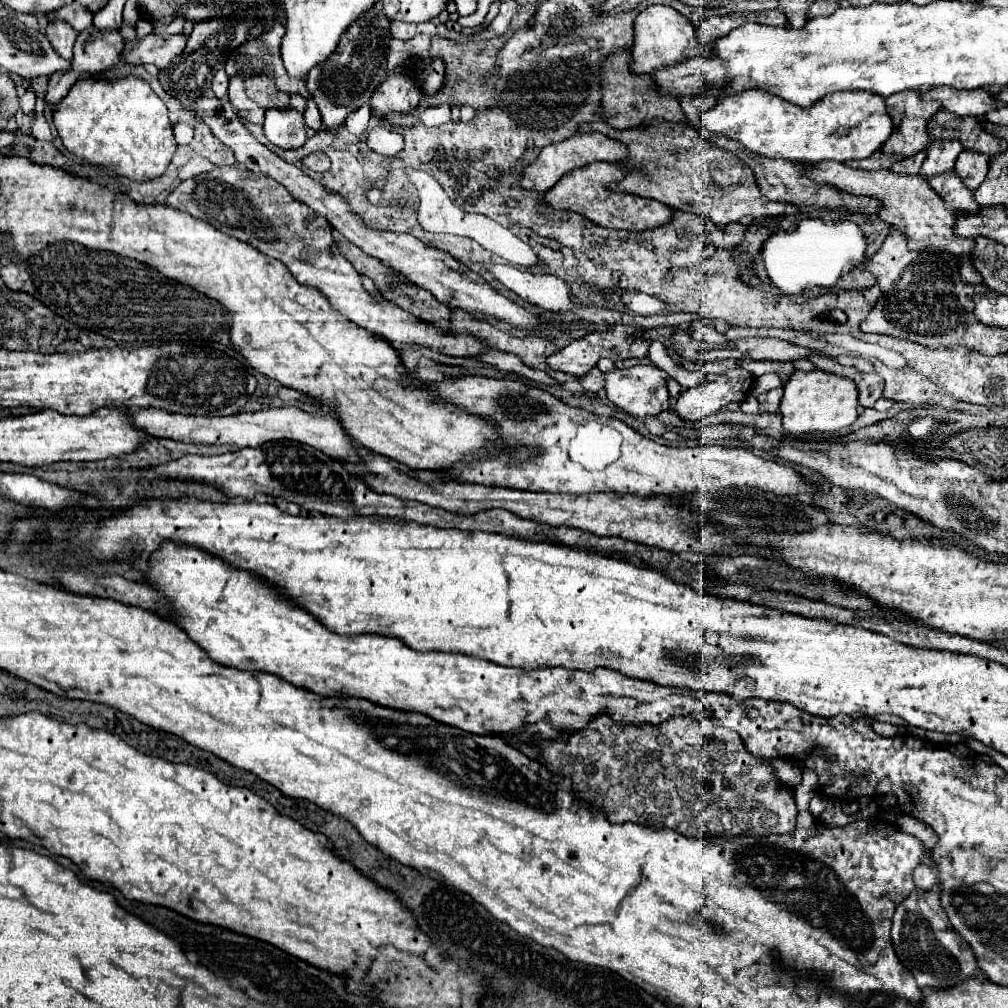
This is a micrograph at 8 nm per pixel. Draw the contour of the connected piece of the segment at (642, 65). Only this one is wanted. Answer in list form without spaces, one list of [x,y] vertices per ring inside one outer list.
[[[651,5],[635,19],[635,43],[631,49],[631,71],[635,75],[655,75],[659,69],[681,63],[691,57],[713,57],[713,49],[699,49],[693,23],[665,5]]]

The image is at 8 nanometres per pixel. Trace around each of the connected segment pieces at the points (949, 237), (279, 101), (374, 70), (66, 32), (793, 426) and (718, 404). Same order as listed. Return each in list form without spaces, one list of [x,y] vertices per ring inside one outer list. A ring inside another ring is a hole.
[[[821,161],[821,163],[813,165],[807,175],[815,183],[827,183],[827,185],[833,185],[841,191],[855,193],[855,195],[877,197],[881,201],[879,217],[891,225],[893,225],[892,218],[899,219],[895,223],[900,231],[909,237],[909,249],[921,251],[921,249],[933,245],[941,251],[949,251],[953,255],[959,255],[959,261],[961,261],[959,273],[961,273],[963,281],[967,281],[971,285],[981,283],[979,273],[969,263],[969,253],[973,249],[973,241],[961,239],[953,233],[953,221],[955,221],[955,215],[959,211],[975,213],[979,209],[979,205],[975,205],[973,192],[963,185],[963,181],[959,181],[959,175],[955,173],[955,169],[951,169],[947,173],[939,173],[939,177],[927,177],[925,179],[919,175],[899,175],[891,169],[865,171],[865,169],[847,167],[845,163],[837,163],[837,161]],[[955,193],[959,193],[959,201],[955,201]]]
[[[267,73],[247,79],[245,89],[247,89],[247,95],[255,103],[259,103],[263,109],[271,109],[271,107],[287,109],[289,107],[289,93],[277,91],[277,87],[273,83],[273,77],[267,75]]]
[[[375,3],[373,9],[363,13],[359,21],[343,33],[335,53],[315,69],[311,69],[307,77],[307,89],[313,93],[313,101],[317,103],[323,125],[331,129],[339,129],[347,115],[359,109],[369,101],[371,93],[381,85],[379,75],[387,75],[387,55],[389,55],[389,19],[383,15],[381,3]]]
[[[49,21],[47,37],[59,55],[73,55],[73,43],[79,33],[65,21]]]
[[[795,369],[783,385],[785,395],[781,401],[783,429],[791,435],[813,433],[813,431],[837,431],[849,427],[857,419],[857,389],[847,377],[839,377],[827,371],[799,371]]]
[[[739,367],[721,375],[705,375],[701,385],[679,393],[673,411],[685,421],[705,419],[731,401],[743,401],[751,393],[753,379],[751,373]]]

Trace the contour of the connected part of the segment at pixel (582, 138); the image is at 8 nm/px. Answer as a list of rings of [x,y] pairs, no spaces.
[[[575,133],[573,137],[555,143],[555,145],[547,145],[541,149],[539,157],[533,161],[533,165],[529,165],[529,169],[525,169],[523,179],[521,179],[521,187],[523,189],[535,189],[535,191],[547,191],[551,189],[563,175],[571,173],[573,169],[591,165],[595,161],[623,161],[627,157],[629,149],[615,139],[609,139],[603,133]]]

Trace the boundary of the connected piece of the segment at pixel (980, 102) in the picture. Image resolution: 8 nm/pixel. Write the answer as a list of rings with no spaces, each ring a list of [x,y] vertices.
[[[923,89],[923,97],[925,99],[937,99],[943,103],[943,109],[965,117],[965,115],[973,115],[973,117],[983,117],[985,113],[993,111],[993,107],[997,107],[997,99],[993,93],[985,91],[985,89]]]

